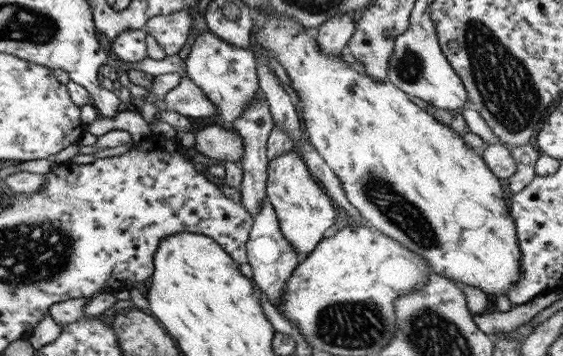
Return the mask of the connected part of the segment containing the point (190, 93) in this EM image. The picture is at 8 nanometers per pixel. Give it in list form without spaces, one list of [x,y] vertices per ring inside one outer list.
[[[180,77],[177,86],[174,86],[163,96],[161,103],[165,110],[176,112],[185,117],[205,118],[216,114],[213,103],[201,88],[195,86],[187,77]]]

